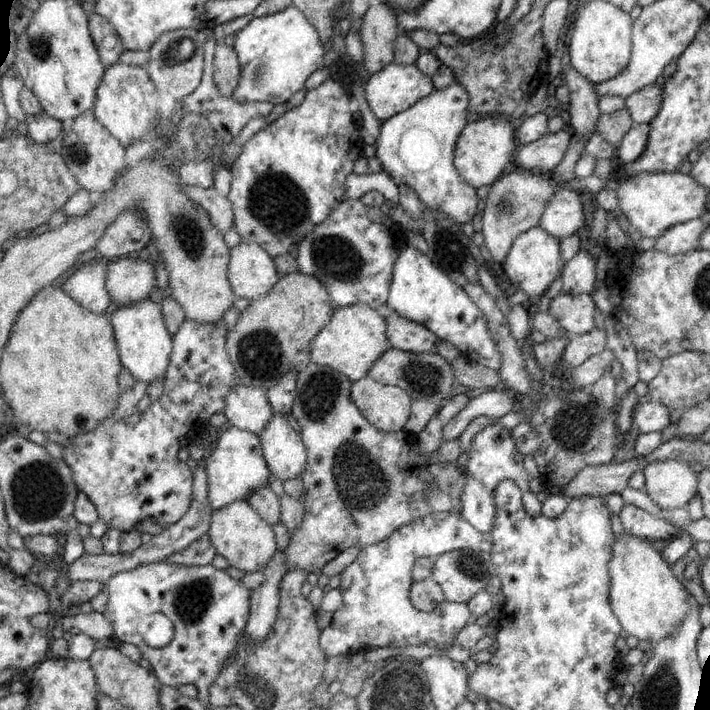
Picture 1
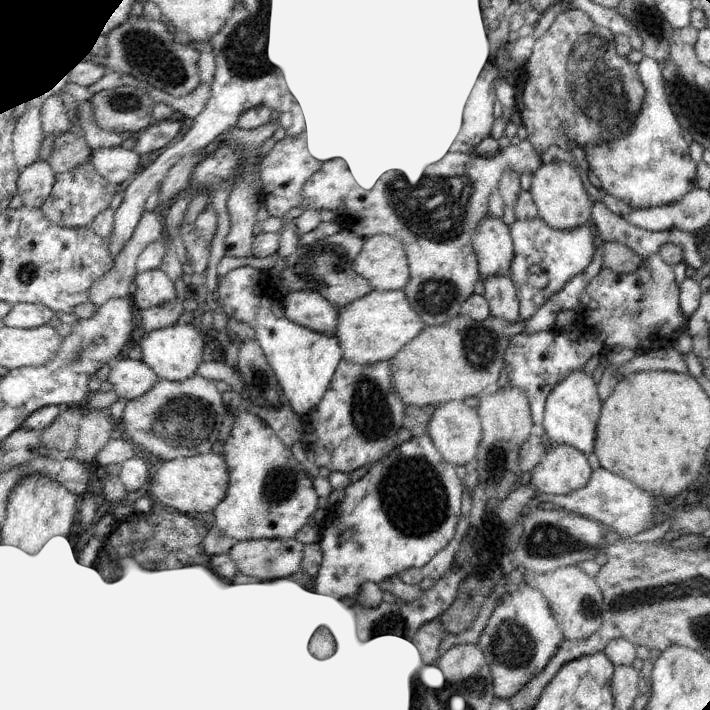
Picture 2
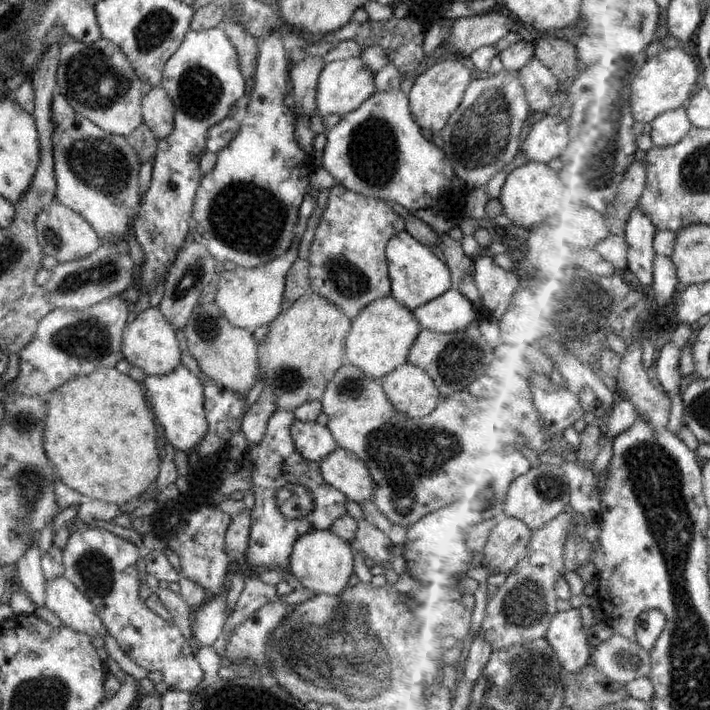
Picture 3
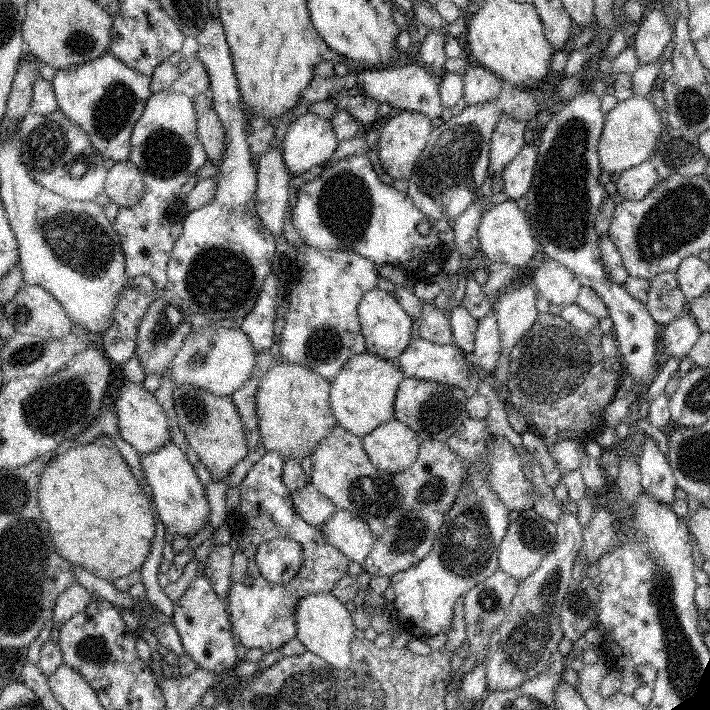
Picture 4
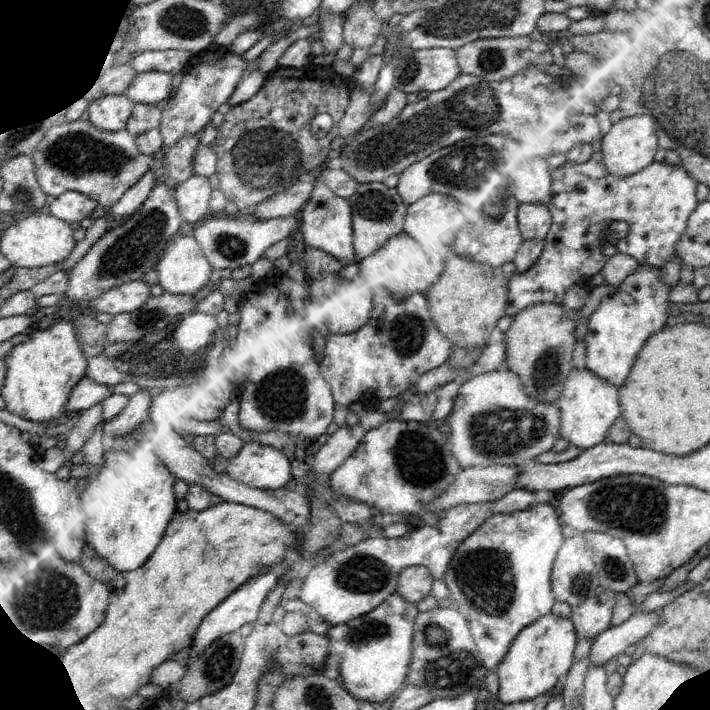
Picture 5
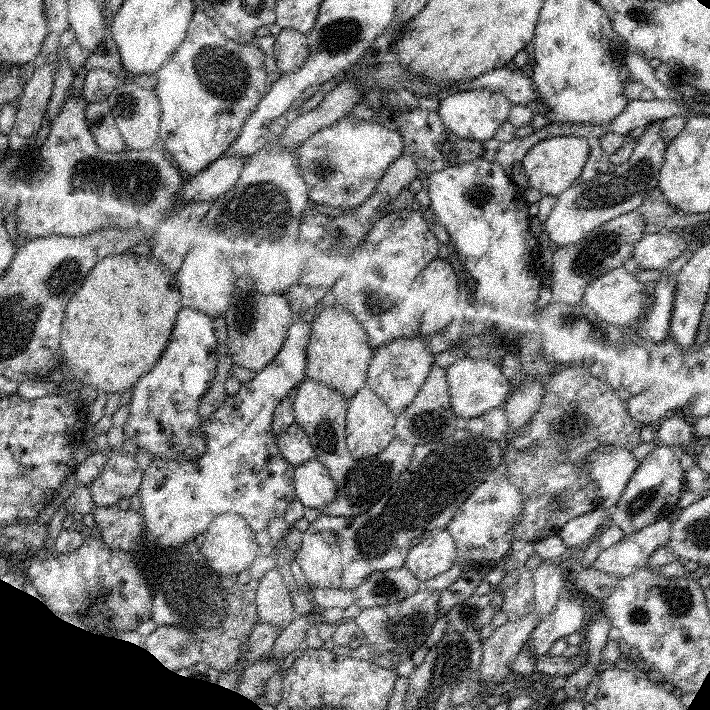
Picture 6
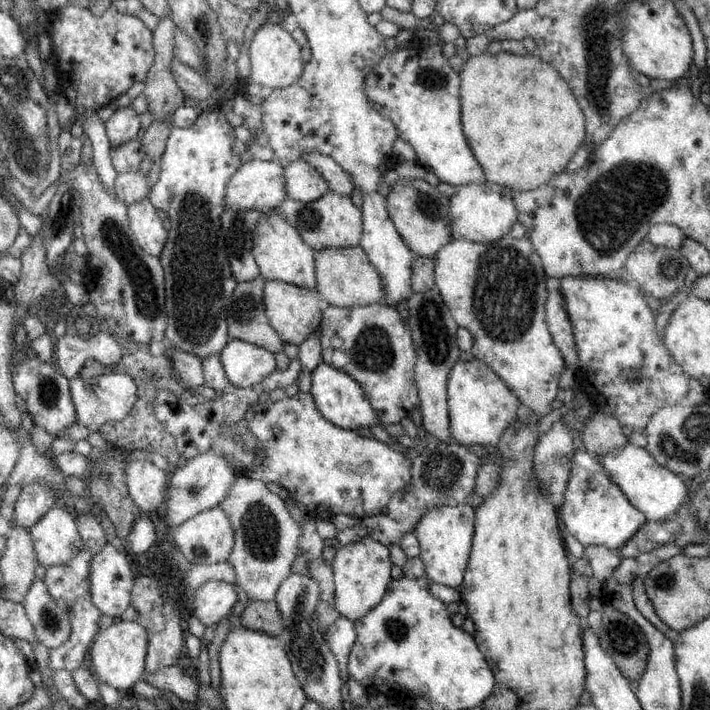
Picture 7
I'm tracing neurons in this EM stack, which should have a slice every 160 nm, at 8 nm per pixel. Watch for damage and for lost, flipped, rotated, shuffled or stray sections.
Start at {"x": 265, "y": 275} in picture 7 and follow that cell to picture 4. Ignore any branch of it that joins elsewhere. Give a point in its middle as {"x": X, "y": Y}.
{"x": 394, "y": 447}

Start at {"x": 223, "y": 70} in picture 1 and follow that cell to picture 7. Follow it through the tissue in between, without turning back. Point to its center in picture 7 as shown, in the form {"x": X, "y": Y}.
{"x": 601, "y": 435}

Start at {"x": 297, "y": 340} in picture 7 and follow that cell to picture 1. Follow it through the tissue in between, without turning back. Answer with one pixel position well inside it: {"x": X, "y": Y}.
{"x": 356, "y": 337}

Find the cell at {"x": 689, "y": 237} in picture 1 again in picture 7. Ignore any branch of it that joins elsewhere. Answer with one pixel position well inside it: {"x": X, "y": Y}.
{"x": 110, "y": 581}

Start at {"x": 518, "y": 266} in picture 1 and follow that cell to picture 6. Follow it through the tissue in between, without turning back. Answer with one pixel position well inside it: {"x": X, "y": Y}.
{"x": 616, "y": 298}

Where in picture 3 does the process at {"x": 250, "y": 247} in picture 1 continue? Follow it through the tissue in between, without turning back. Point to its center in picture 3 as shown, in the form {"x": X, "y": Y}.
{"x": 250, "y": 296}

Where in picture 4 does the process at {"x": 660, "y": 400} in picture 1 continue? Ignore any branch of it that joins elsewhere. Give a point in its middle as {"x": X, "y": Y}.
{"x": 664, "y": 300}

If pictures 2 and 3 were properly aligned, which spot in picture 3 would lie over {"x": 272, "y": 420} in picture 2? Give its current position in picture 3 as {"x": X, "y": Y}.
{"x": 412, "y": 202}

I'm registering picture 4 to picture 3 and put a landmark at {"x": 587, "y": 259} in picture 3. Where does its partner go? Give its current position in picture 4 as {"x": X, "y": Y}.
{"x": 557, "y": 314}

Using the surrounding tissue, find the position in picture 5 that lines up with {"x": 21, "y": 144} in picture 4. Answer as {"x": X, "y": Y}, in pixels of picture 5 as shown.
{"x": 452, "y": 696}

